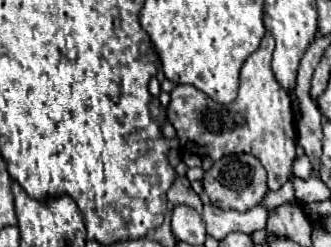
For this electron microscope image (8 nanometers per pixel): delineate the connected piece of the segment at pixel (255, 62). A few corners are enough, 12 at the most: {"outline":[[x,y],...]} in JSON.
{"outline":[[273,36],[243,62],[237,98],[171,92],[183,152],[253,154],[269,190],[293,174],[295,112]]}

